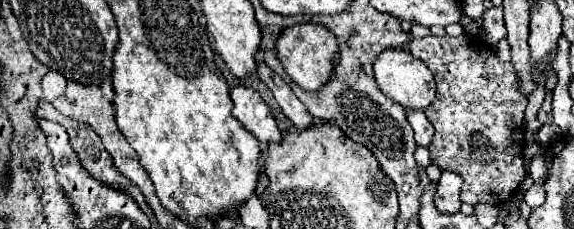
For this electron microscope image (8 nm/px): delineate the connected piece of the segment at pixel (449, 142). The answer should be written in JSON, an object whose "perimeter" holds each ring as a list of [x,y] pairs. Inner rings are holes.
{"perimeter":[[[443,35],[443,37],[423,37],[413,39],[409,43],[409,53],[425,61],[437,81],[437,95],[435,101],[427,107],[425,115],[435,127],[435,137],[429,145],[431,161],[441,171],[453,171],[463,177],[461,187],[461,201],[469,205],[489,203],[489,205],[503,205],[503,201],[511,201],[527,177],[523,165],[523,141],[525,141],[525,125],[523,113],[527,107],[527,97],[517,91],[517,73],[511,67],[511,61],[503,63],[493,49],[485,41],[479,41],[475,35]]]}

